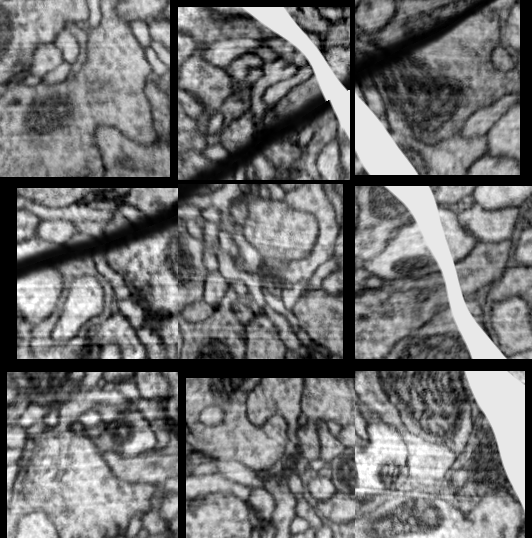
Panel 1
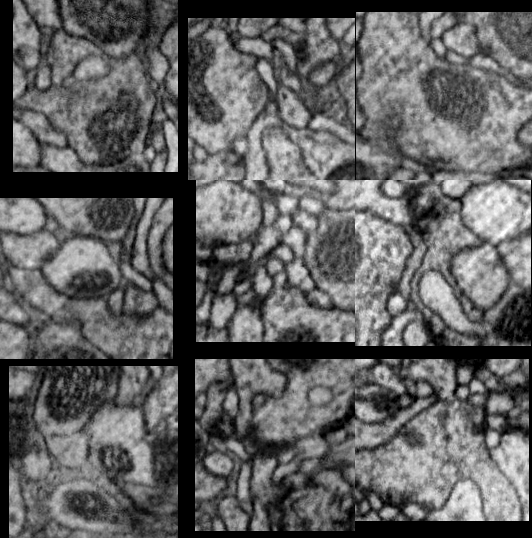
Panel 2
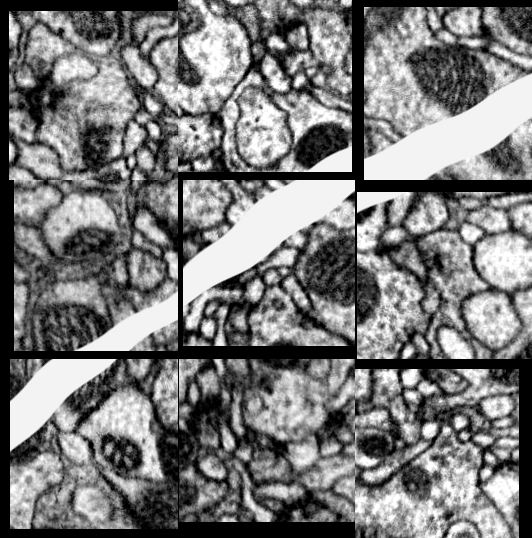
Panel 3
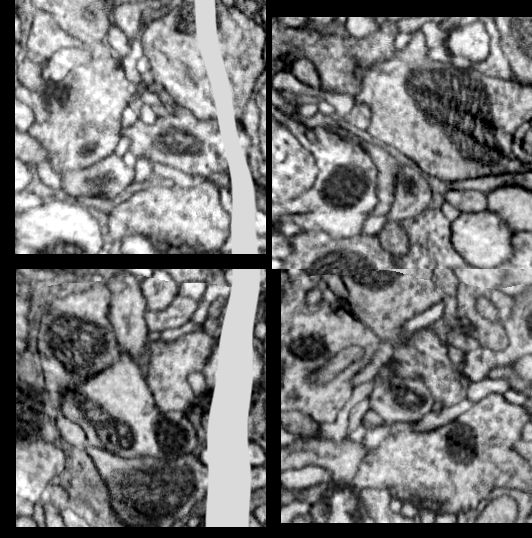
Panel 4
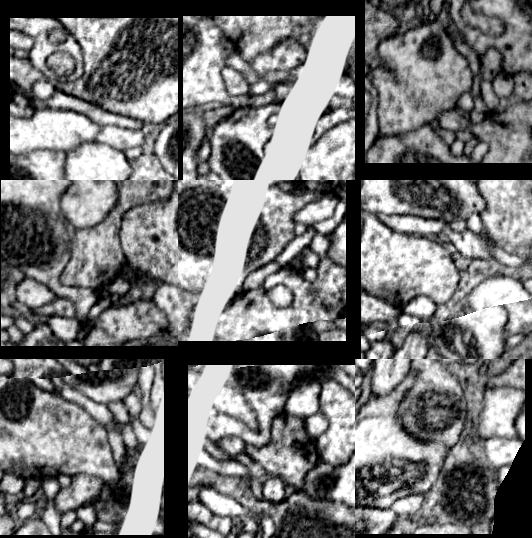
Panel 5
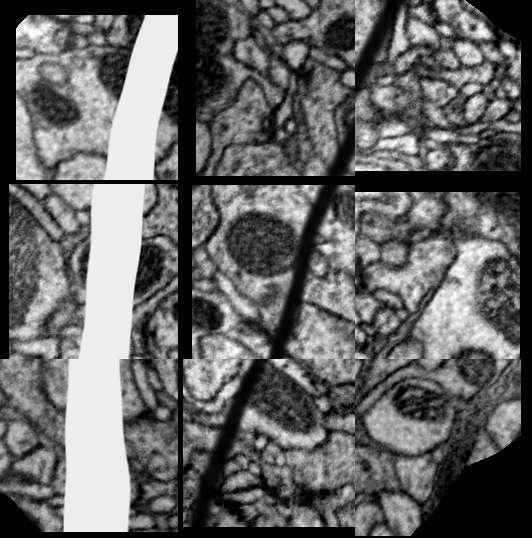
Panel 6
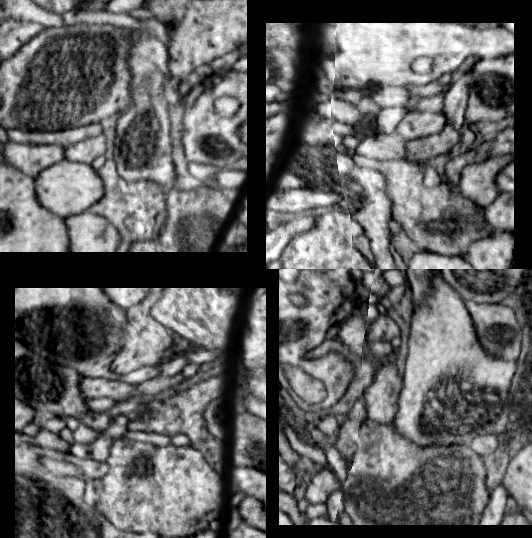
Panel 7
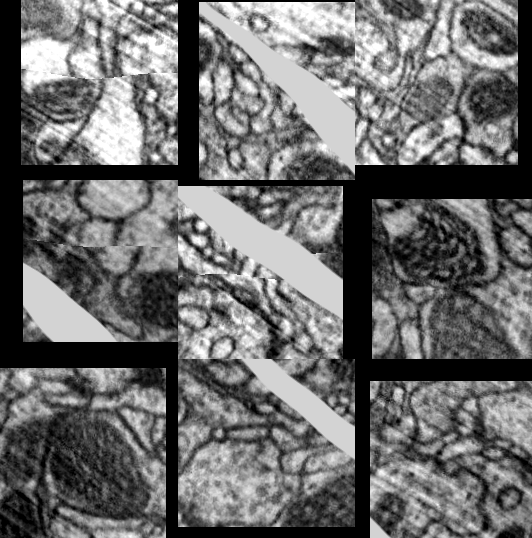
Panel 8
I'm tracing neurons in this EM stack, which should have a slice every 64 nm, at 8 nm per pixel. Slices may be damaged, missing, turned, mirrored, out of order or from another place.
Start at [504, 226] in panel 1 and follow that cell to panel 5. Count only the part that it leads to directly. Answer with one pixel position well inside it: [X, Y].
[527, 311]

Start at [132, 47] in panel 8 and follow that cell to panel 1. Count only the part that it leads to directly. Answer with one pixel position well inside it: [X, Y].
[276, 230]

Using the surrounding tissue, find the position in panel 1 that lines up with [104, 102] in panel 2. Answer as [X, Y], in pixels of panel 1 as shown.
[437, 78]

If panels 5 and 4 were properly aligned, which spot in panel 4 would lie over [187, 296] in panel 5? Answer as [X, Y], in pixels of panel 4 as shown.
[370, 328]

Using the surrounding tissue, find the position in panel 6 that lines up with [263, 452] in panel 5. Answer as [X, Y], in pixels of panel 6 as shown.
[395, 165]

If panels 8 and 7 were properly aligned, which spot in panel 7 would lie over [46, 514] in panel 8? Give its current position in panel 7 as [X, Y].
[115, 131]

